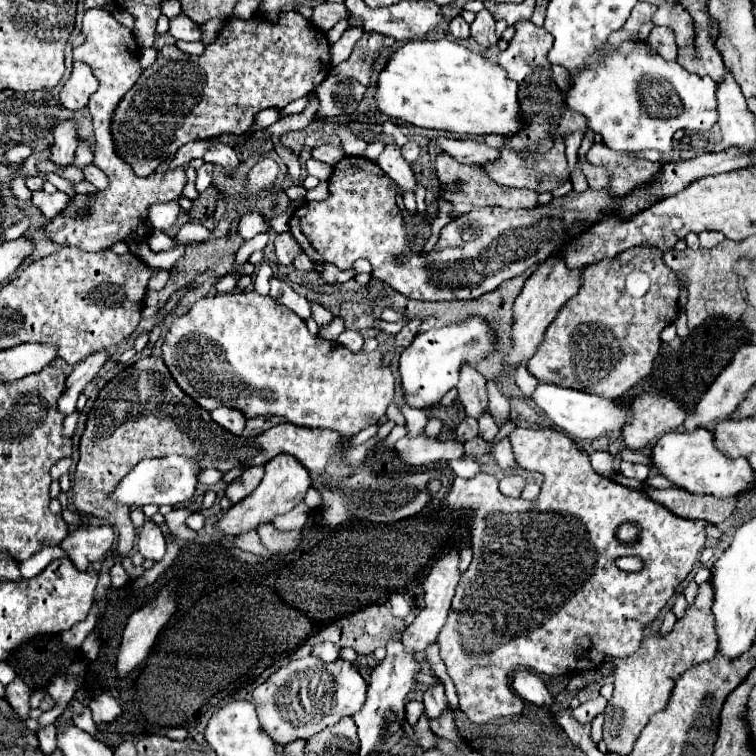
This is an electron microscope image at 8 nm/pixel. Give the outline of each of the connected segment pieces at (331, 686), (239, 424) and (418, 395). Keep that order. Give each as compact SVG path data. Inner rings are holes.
M314 655L292 661L286 667L278 669L266 683L256 687L252 693L252 703L256 705L258 719L264 727L264 731L282 747L296 739L310 739L312 735L320 733L324 727L338 723L342 717L354 715L356 711L360 711L364 701L366 701L366 683L364 683L362 675L358 673L356 665L352 665L350 661L342 661L342 659L338 659L334 663L324 663Z
M218 407L210 413L210 417L214 419L214 423L218 423L222 429L226 429L232 435L242 435L242 431L246 427L246 417L236 409Z
M472 315L460 323L432 327L424 333L418 333L410 347L402 351L398 363L406 403L418 409L434 407L452 387L456 387L460 369L464 365L476 367L482 359L496 351L496 343L498 337L494 329L478 315Z

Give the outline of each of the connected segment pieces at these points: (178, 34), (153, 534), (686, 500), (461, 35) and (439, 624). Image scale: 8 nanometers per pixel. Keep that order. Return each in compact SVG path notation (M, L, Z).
M180 15L170 21L170 35L176 41L200 41L202 33L200 33L200 27L192 23L192 19L188 19L186 15Z
M146 521L144 527L140 529L138 551L142 553L144 559L150 559L150 561L160 561L164 557L164 553L166 553L166 541L164 541L164 535L158 529L156 523Z
M646 489L646 493L678 517L704 519L714 525L730 517L738 501L738 497L718 499L712 495L694 495L684 489Z
M458 15L450 21L450 33L454 39L468 39L470 37L470 25Z
M452 549L450 553L446 553L442 559L436 561L436 565L430 569L428 577L424 579L424 603L426 607L418 613L418 617L414 619L414 623L410 627L404 629L402 633L402 645L408 653L420 653L420 651L426 651L428 645L432 645L440 633L440 629L444 627L446 623L446 617L448 617L448 611L450 611L450 603L452 603L452 597L454 597L454 589L458 585L458 579L460 579L460 571L458 571L458 561L460 561L460 555L456 549Z

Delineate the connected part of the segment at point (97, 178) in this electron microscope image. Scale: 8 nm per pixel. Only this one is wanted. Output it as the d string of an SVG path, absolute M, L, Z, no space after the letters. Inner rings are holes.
M90 164L83 168L85 180L92 183L99 191L103 191L108 187L108 178L97 167Z

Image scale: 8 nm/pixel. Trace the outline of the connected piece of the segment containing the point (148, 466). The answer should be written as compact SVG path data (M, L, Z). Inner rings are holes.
M168 455L160 459L144 459L140 461L116 487L116 491L110 495L112 501L128 505L128 507L144 507L144 505L182 505L186 503L198 485L198 475L202 473L200 463L196 463L190 457L184 455Z

